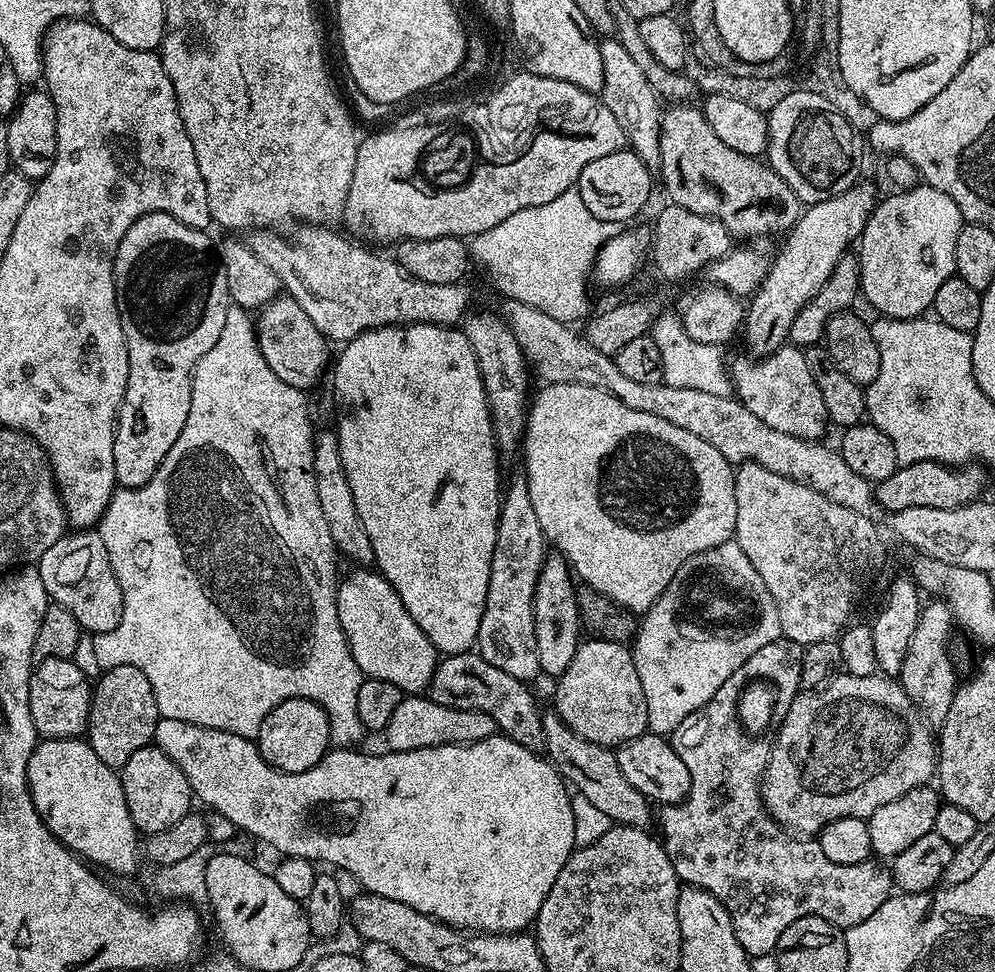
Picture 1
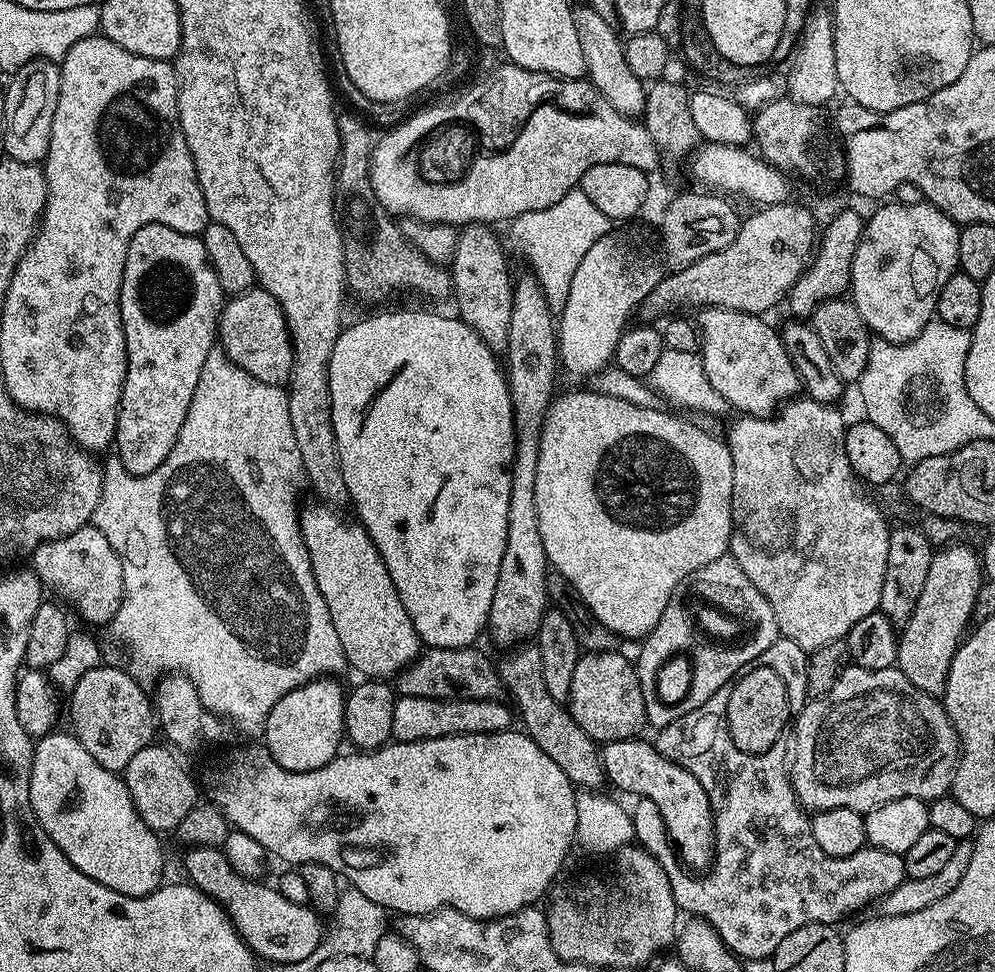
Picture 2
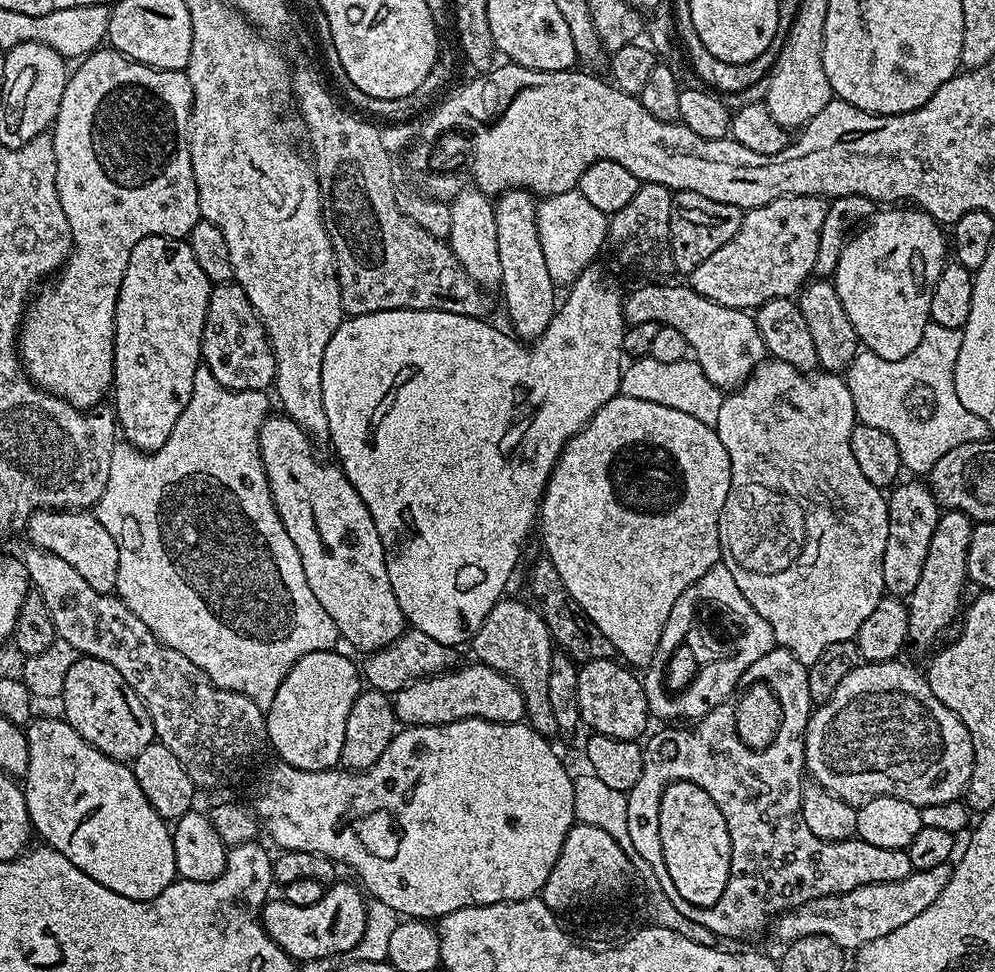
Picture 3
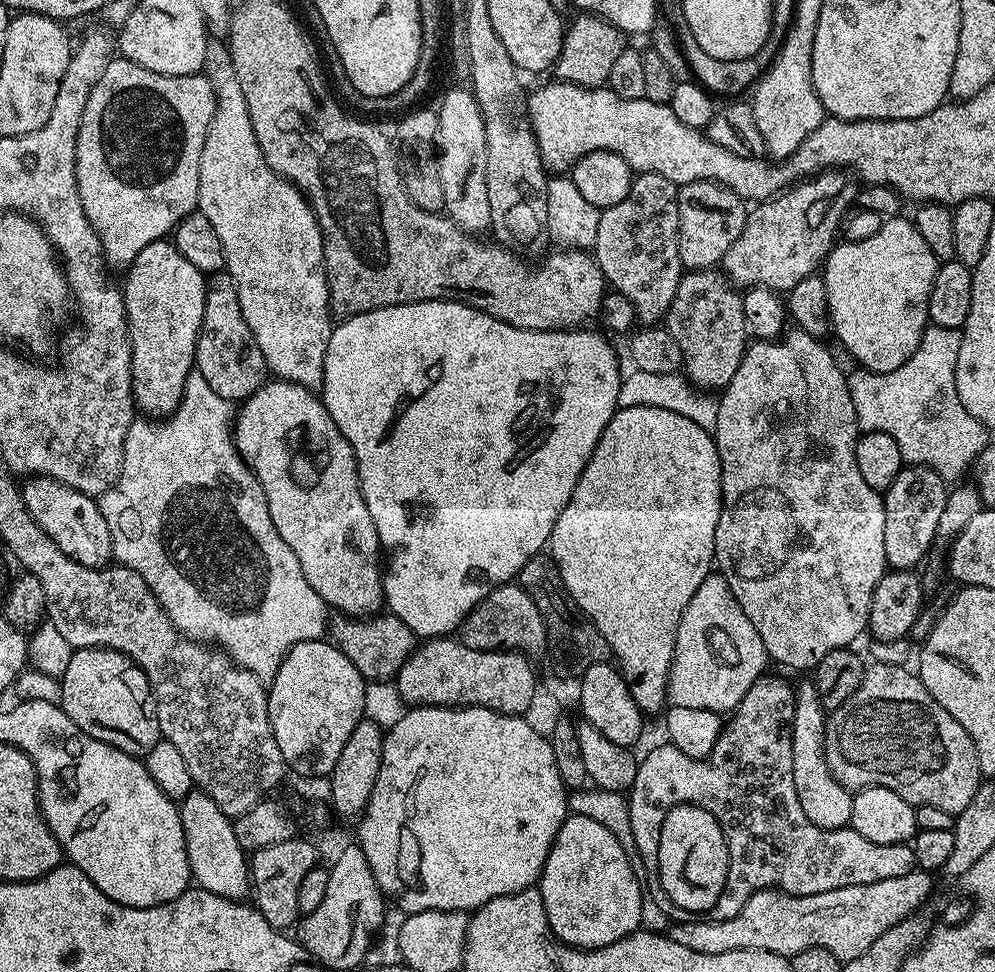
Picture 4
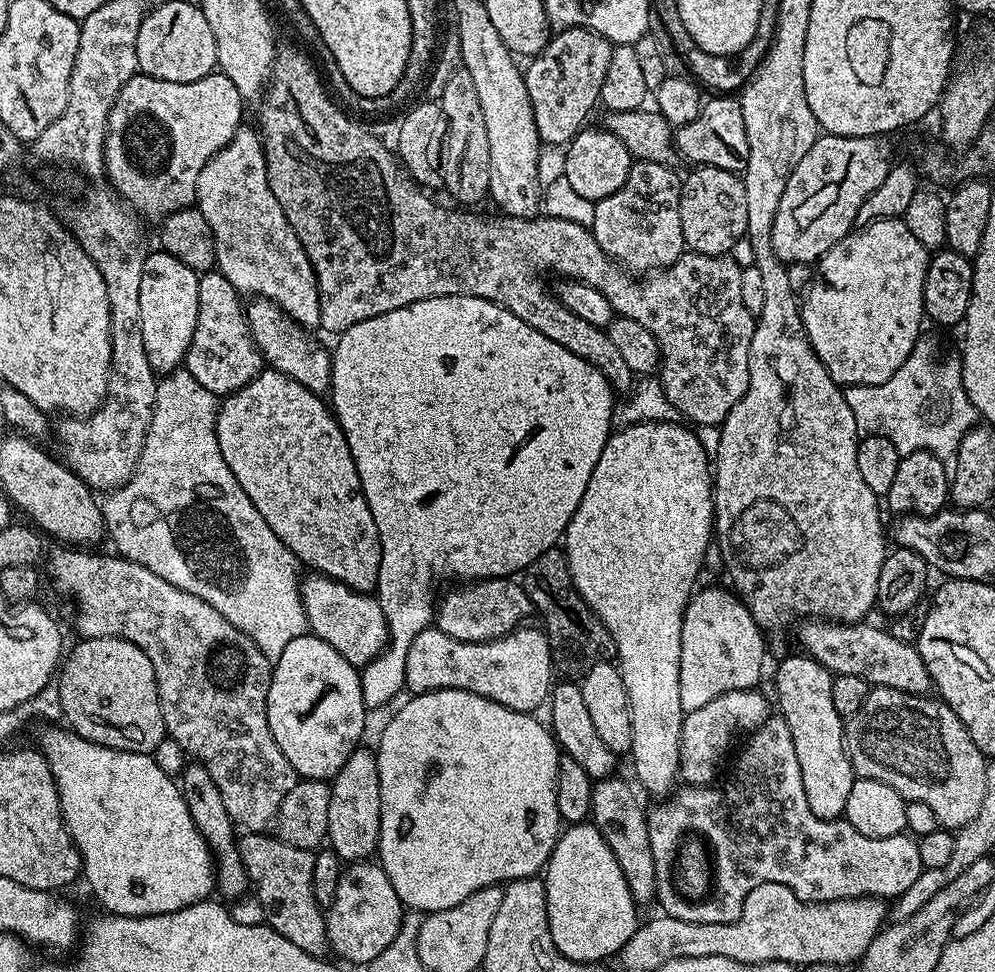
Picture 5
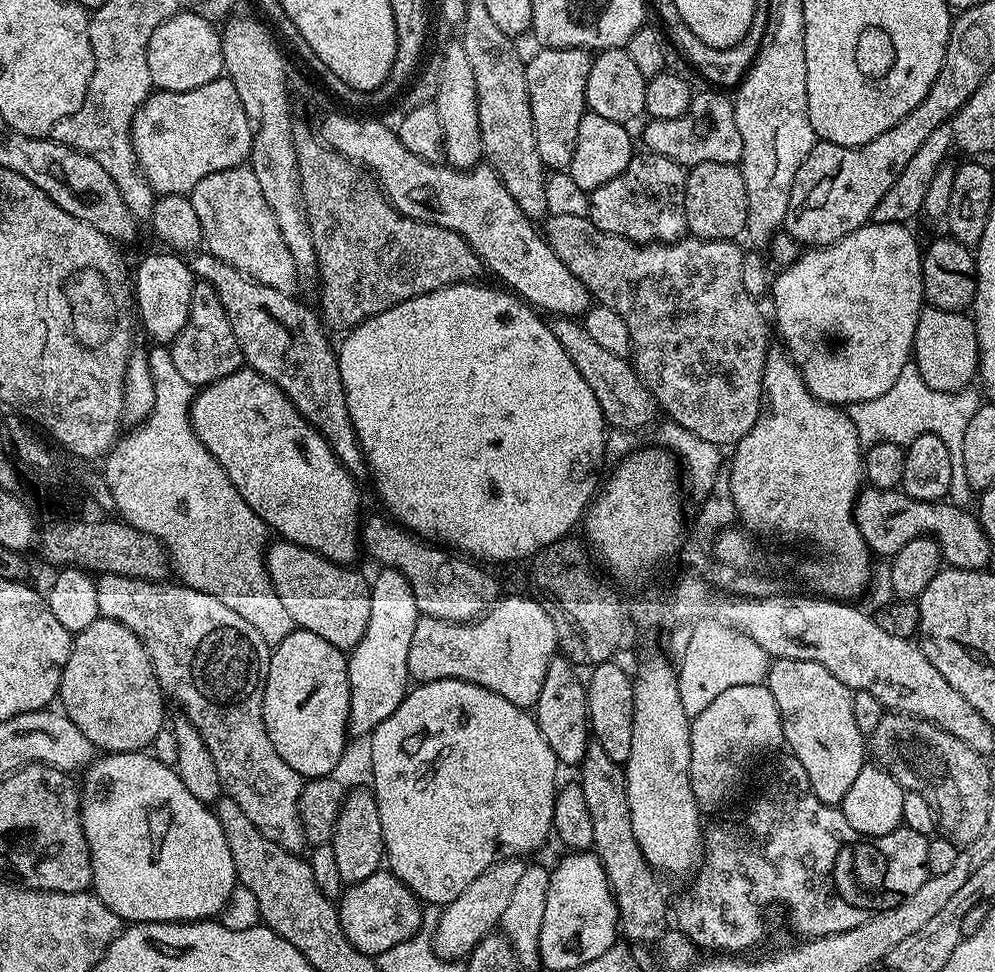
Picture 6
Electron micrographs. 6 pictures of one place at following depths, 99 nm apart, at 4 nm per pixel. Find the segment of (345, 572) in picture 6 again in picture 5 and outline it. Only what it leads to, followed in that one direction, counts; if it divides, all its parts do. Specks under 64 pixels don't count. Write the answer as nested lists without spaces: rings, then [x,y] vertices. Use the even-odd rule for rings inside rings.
[[[308,574],[308,577],[303,577],[300,597],[311,635],[322,638],[322,642],[330,642],[346,662],[363,666],[384,651],[388,643],[388,627],[375,595],[360,592],[329,576]]]

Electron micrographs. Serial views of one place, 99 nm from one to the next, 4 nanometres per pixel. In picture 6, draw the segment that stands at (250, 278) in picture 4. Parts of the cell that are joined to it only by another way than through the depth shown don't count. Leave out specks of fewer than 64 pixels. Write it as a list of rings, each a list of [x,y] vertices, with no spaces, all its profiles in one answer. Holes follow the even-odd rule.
[[[251,166],[218,170],[202,178],[190,199],[198,213],[207,251],[260,284],[289,294],[297,291],[294,258],[290,258],[282,230],[278,230],[278,222],[270,206],[266,206],[266,198],[262,198],[262,186],[258,186]]]

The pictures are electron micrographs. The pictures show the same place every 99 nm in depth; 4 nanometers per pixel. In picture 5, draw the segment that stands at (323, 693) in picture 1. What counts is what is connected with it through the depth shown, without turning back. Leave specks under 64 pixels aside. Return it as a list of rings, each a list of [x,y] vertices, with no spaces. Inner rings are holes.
[[[181,366],[167,373],[156,385],[156,401],[152,420],[144,436],[144,445],[136,460],[132,477],[103,497],[102,511],[107,535],[116,543],[115,551],[125,560],[133,560],[146,570],[154,570],[158,578],[166,578],[170,586],[186,590],[202,598],[226,622],[238,626],[249,636],[264,657],[274,662],[299,636],[309,631],[304,603],[300,597],[301,581],[296,580],[298,561],[281,542],[278,534],[266,526],[266,518],[258,514],[258,506],[250,502],[246,490],[238,486],[238,478],[226,466],[216,437],[217,397],[202,386]]]

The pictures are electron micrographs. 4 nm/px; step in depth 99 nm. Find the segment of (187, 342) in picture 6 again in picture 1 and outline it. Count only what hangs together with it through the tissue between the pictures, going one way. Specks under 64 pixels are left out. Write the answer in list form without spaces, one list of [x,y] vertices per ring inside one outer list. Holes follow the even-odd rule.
[[[281,294],[271,300],[265,308],[259,309],[254,323],[256,341],[262,358],[266,358],[266,366],[270,366],[270,370],[274,370],[274,374],[278,374],[286,386],[309,390],[323,378],[324,371],[326,376],[330,368],[330,341],[318,330],[318,326],[314,326],[314,322],[310,322],[310,314],[298,306],[293,296]]]

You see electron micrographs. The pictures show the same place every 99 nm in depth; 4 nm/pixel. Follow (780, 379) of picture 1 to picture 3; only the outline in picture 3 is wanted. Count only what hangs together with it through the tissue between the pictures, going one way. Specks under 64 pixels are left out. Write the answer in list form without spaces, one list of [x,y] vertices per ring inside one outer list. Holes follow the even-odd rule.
[[[687,283],[644,284],[624,296],[624,318],[629,325],[653,320],[678,330],[686,338],[691,355],[702,366],[706,378],[721,390],[735,390],[766,359],[762,334],[755,315],[742,308],[727,308],[700,296]]]

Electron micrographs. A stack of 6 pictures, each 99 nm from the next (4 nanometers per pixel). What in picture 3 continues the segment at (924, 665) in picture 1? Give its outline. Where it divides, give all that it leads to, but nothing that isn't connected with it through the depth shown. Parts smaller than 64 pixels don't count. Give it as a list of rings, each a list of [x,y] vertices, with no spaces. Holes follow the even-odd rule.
[[[945,511],[941,515],[938,526],[934,530],[934,538],[930,538],[930,551],[926,553],[926,562],[922,566],[922,574],[918,578],[918,586],[914,586],[912,595],[907,597],[908,605],[908,638],[918,647],[924,648],[932,644],[944,632],[944,627],[956,616],[960,608],[960,599],[964,596],[964,584],[969,583],[968,578],[968,551],[970,538],[974,527],[973,520],[961,512]]]

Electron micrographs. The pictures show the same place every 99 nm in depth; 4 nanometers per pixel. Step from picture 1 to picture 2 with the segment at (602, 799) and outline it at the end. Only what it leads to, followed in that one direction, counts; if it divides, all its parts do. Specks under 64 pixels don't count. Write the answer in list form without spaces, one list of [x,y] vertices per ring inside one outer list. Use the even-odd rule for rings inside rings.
[[[516,646],[505,652],[508,653],[498,660],[500,683],[512,694],[511,703],[518,713],[519,723],[520,720],[524,723],[523,731],[538,746],[538,750],[542,750],[542,754],[548,755],[557,764],[562,774],[566,774],[566,778],[570,778],[570,782],[577,789],[603,789],[606,777],[600,757],[601,749],[597,741],[591,740],[586,730],[582,730],[582,726],[574,722],[572,713],[567,707],[561,701],[555,700],[550,690],[546,690],[540,649],[535,646]]]

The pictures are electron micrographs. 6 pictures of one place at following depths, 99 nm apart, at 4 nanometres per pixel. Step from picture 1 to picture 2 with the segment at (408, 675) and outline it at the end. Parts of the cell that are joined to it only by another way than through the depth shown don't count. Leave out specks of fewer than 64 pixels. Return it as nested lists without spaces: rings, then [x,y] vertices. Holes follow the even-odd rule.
[[[316,502],[313,508],[305,507],[300,514],[300,529],[310,554],[318,590],[322,590],[322,598],[326,598],[330,622],[334,622],[334,630],[338,630],[338,642],[342,642],[345,661],[351,667],[353,664],[364,678],[395,677],[420,655],[420,635],[418,630],[414,630],[414,622],[410,622],[410,614],[406,614],[406,606],[402,606],[402,598],[398,598],[398,590],[394,590],[394,582],[364,525],[359,522],[351,524],[336,512],[339,511],[335,507]]]

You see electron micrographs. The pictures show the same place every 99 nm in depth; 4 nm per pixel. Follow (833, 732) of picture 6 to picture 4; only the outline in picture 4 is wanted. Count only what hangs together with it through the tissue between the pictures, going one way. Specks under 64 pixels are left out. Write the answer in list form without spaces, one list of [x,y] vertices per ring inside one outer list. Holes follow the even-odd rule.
[[[811,679],[795,685],[796,701],[794,702],[794,718],[792,719],[792,761],[794,762],[794,790],[798,790],[798,803],[802,805],[802,814],[814,822],[822,830],[838,830],[847,828],[852,822],[853,793],[838,782],[828,765],[828,756],[824,752],[824,734],[826,731],[826,710],[822,706],[822,698],[818,698],[818,690]]]

